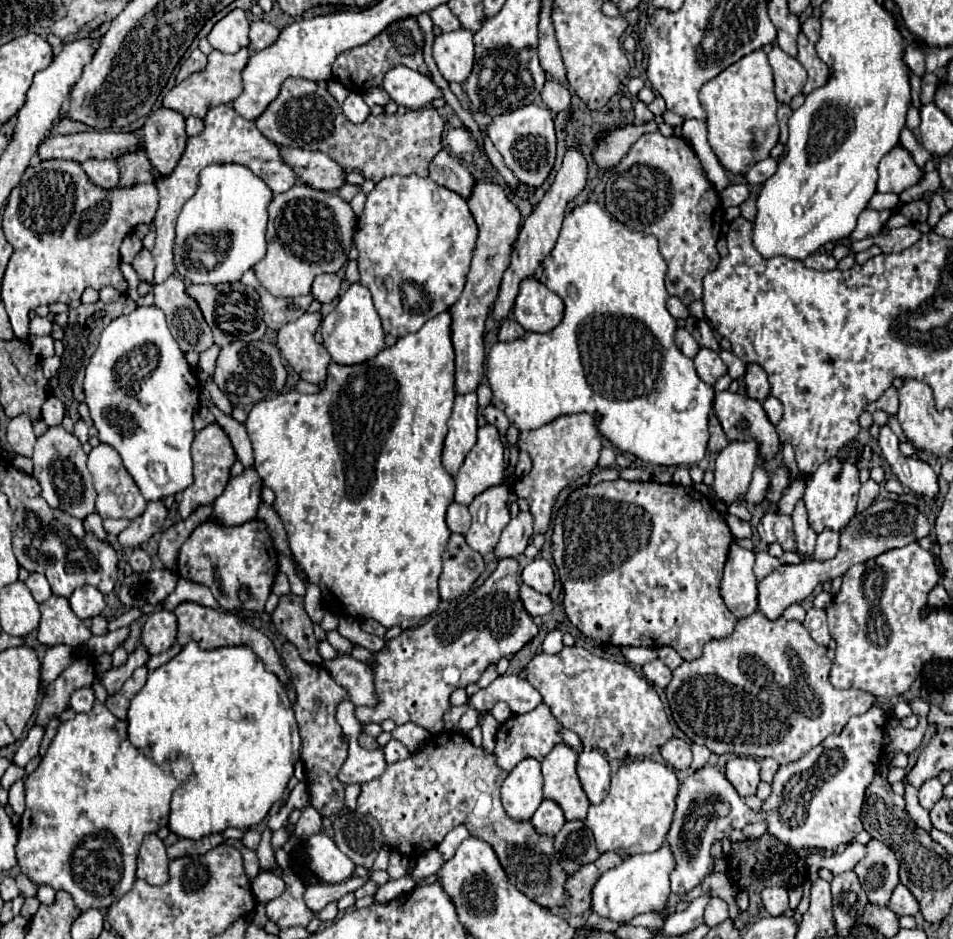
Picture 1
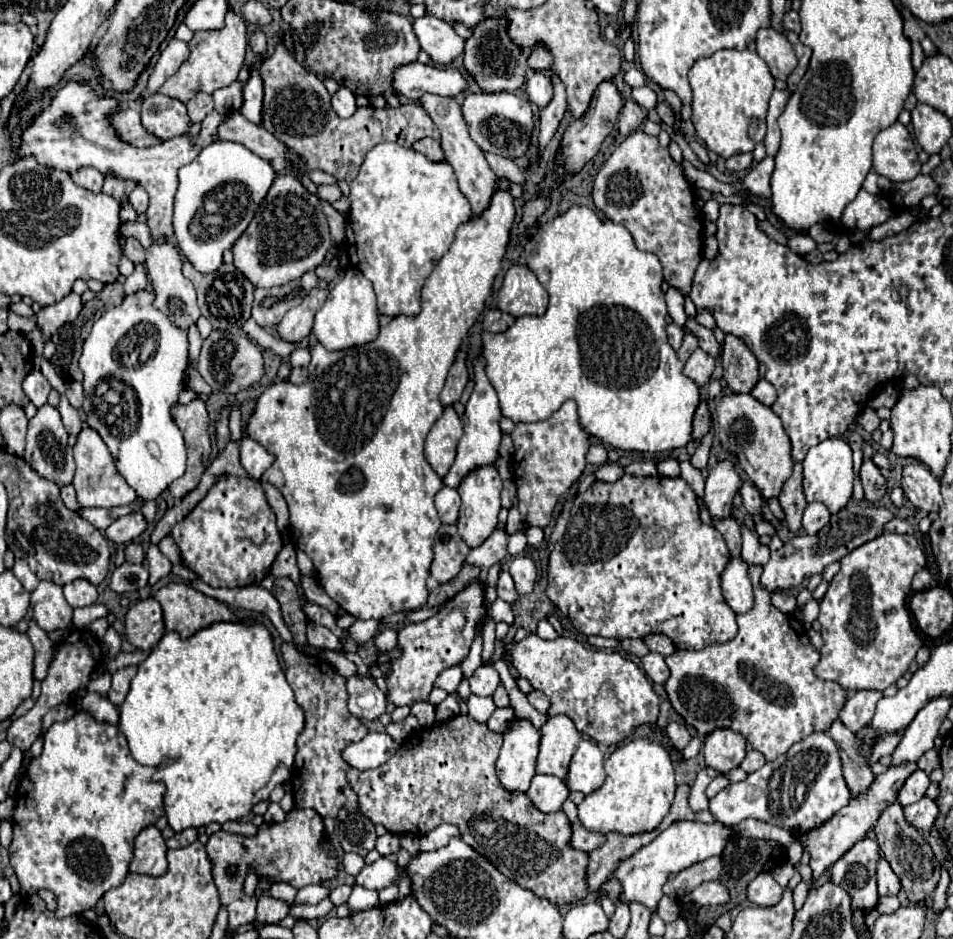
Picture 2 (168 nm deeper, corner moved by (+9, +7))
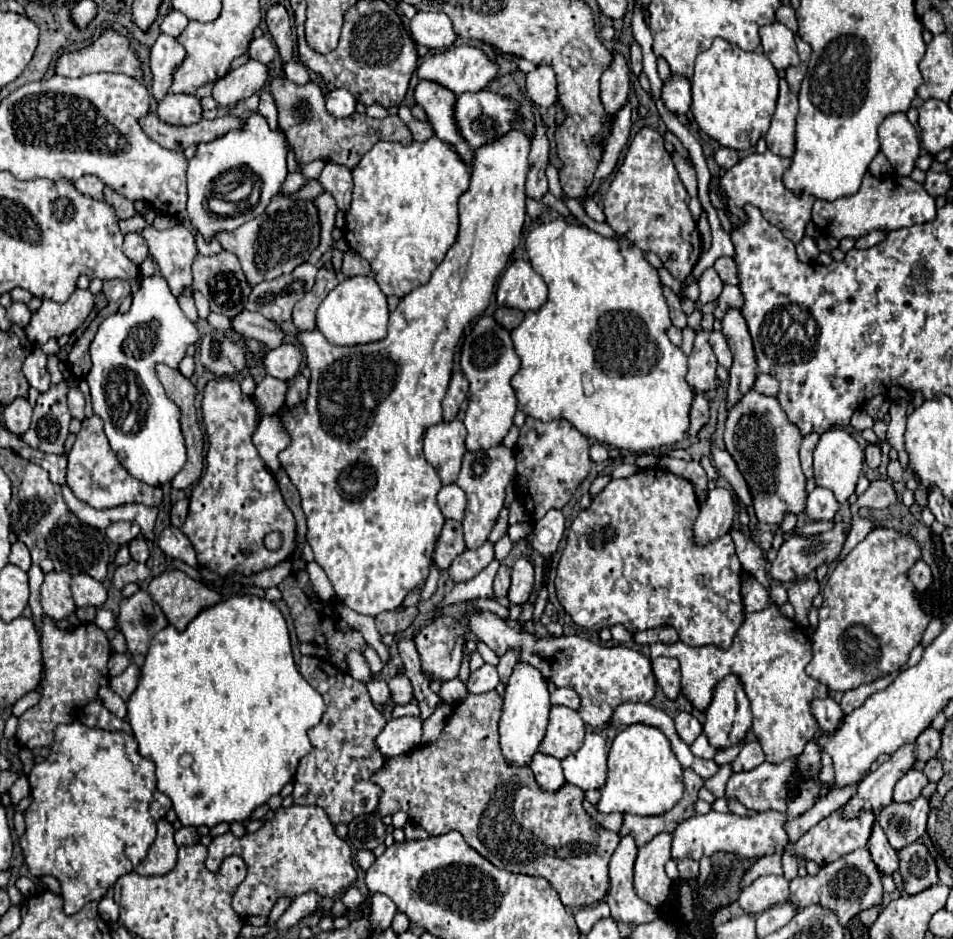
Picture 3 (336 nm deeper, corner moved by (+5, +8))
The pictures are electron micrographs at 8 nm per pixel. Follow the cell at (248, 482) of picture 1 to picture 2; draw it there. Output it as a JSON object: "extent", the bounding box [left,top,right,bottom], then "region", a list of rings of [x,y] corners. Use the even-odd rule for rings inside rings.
{"extent":[241,437,275,479],"region":[[[245,437],[241,443],[241,465],[249,469],[249,475],[253,479],[259,479],[263,471],[275,461],[275,457],[257,441]]]}

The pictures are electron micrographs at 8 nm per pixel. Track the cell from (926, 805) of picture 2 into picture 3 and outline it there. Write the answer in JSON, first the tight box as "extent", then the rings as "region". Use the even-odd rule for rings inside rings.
{"extent":[877,796,929,850],"region":[[[919,796],[917,800],[907,804],[891,802],[889,806],[881,808],[877,822],[883,828],[889,844],[897,850],[925,834],[927,816],[929,816],[929,800]]]}

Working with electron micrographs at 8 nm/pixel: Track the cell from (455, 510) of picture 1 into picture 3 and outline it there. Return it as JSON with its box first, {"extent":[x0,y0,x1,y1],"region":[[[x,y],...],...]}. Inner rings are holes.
{"extent":[437,484,467,520],"region":[[[457,484],[443,486],[439,490],[439,494],[437,494],[437,502],[439,502],[439,508],[441,508],[445,518],[463,520],[467,500],[465,500],[465,492]]]}

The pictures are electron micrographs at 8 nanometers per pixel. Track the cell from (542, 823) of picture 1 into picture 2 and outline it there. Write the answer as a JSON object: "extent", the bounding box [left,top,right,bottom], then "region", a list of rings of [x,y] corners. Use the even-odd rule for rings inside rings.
{"extent":[527,773,569,813],"region":[[[535,773],[527,795],[531,797],[533,805],[539,811],[553,813],[553,811],[559,811],[563,801],[569,797],[569,789],[567,789],[567,785],[559,777]]]}

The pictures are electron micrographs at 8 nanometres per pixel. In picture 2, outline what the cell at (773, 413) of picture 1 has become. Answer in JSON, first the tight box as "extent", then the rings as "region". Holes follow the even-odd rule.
{"extent":[751,379,777,405],"region":[[[759,379],[757,385],[753,387],[751,395],[753,395],[757,401],[761,401],[763,405],[773,405],[773,401],[777,399],[777,389],[773,389],[773,385],[769,385],[769,381]]]}

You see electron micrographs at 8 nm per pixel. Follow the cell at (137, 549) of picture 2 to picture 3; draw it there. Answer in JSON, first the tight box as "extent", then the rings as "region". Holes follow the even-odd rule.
{"extent":[129,536,149,564],"region":[[[141,536],[135,538],[135,540],[131,540],[131,544],[129,544],[129,552],[131,552],[131,558],[133,558],[135,562],[141,562],[141,564],[145,564],[147,558],[149,558],[147,544],[145,544],[145,540],[143,540]]]}

